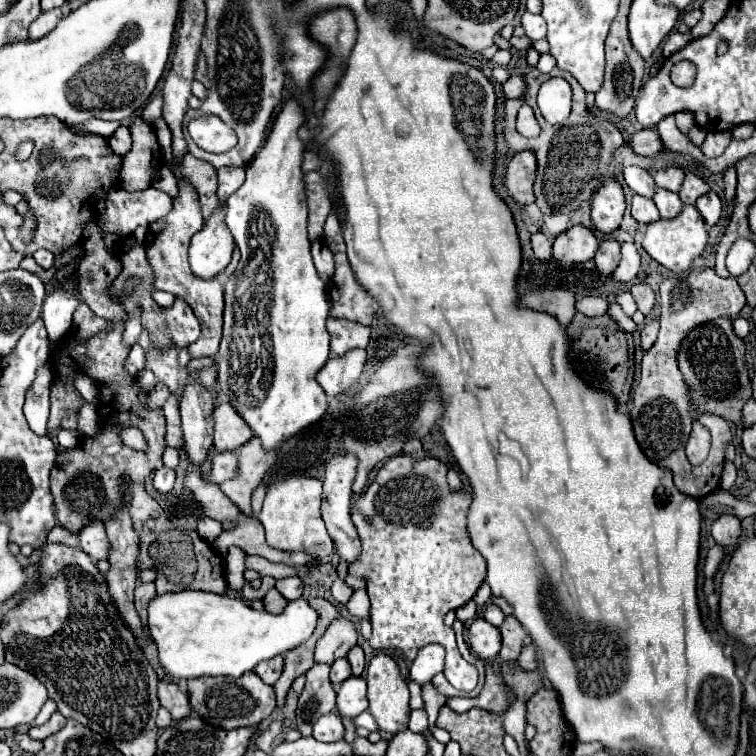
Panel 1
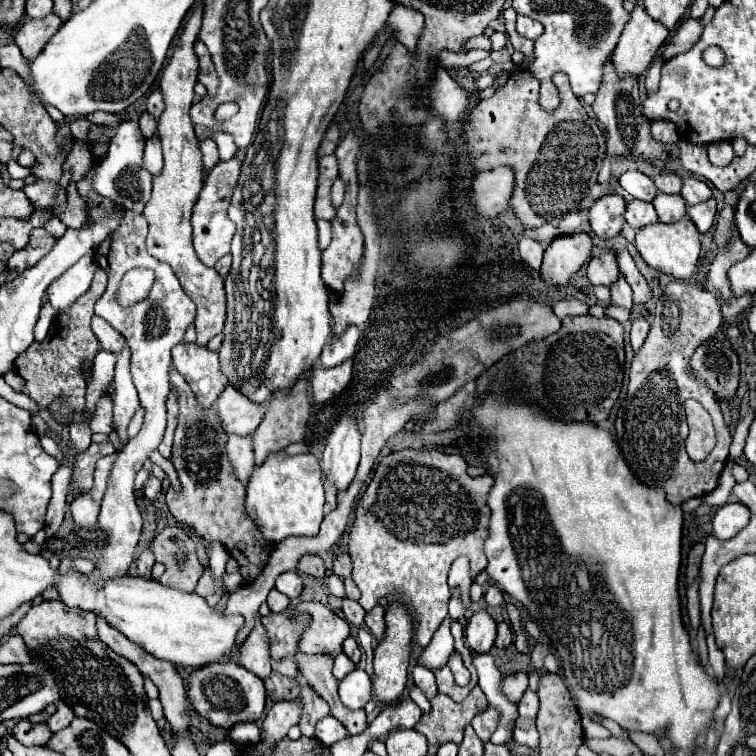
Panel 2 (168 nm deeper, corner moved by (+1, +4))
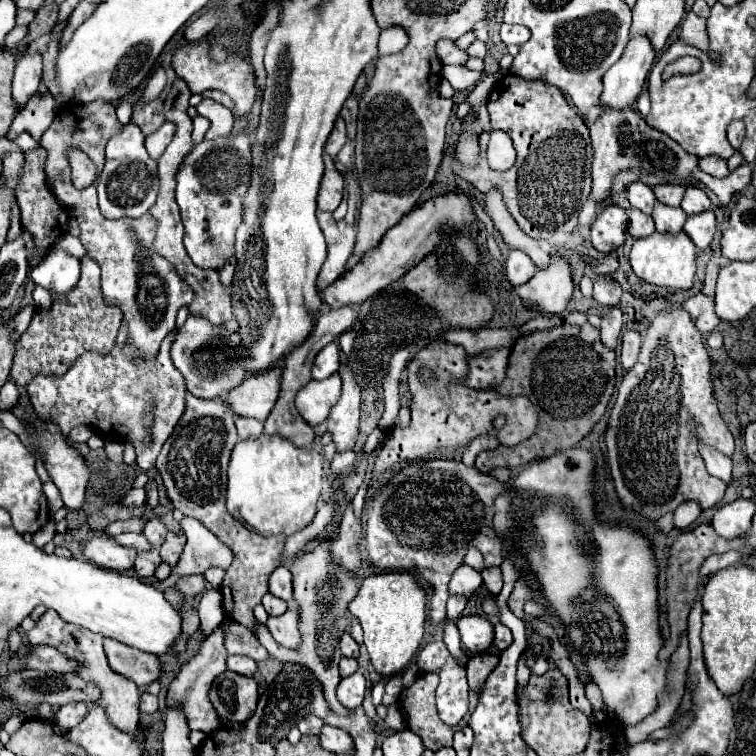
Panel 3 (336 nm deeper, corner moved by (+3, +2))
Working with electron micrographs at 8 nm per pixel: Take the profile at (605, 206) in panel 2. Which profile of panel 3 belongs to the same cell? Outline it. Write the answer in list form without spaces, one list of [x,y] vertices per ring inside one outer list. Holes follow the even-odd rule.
[[[607,206],[591,226],[591,242],[603,252],[615,252],[627,238],[627,214],[619,206]]]

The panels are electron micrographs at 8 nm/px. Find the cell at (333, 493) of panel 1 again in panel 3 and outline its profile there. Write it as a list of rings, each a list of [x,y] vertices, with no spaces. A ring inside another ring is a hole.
[[[341,364],[337,372],[343,380],[343,394],[329,414],[327,432],[333,436],[333,442],[337,444],[337,452],[343,452],[347,448],[353,448],[359,436],[361,390],[357,386],[353,372],[345,364]]]

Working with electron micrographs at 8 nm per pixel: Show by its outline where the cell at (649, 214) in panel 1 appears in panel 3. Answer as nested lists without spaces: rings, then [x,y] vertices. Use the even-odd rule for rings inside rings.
[[[637,208],[627,210],[627,214],[629,214],[629,234],[633,238],[645,238],[645,236],[651,236],[655,232],[655,224],[653,224],[651,216],[643,214]]]

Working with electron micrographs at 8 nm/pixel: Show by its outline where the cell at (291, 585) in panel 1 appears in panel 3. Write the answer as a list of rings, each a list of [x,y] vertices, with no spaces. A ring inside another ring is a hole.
[[[279,566],[269,576],[269,592],[285,602],[293,600],[293,586],[291,586],[291,572],[285,566]]]

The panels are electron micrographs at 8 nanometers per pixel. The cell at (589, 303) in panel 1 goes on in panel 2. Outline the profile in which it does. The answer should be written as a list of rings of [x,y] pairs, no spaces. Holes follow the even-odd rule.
[[[559,300],[559,302],[555,302],[555,306],[553,306],[553,310],[555,310],[555,314],[559,316],[559,318],[563,318],[563,316],[577,316],[577,314],[587,314],[589,312],[589,306],[585,304],[585,302],[581,302],[581,300]]]

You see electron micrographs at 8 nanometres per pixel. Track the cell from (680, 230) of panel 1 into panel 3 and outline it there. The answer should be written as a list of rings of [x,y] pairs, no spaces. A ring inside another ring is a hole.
[[[659,232],[639,238],[633,242],[629,262],[633,272],[643,280],[653,286],[665,286],[673,290],[689,290],[695,280],[695,244],[687,238],[687,234],[671,234],[663,236]]]

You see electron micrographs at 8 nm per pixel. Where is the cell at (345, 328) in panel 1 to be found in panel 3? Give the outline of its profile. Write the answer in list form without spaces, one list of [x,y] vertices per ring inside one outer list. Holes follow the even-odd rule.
[[[331,342],[317,354],[311,376],[315,380],[325,380],[327,376],[335,374],[337,368],[339,368],[339,346],[337,342]]]

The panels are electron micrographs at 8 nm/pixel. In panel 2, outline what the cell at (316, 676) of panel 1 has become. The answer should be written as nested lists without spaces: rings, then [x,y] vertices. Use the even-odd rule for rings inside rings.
[[[303,682],[303,686],[301,686],[301,704],[303,704],[303,712],[301,712],[299,728],[301,728],[303,736],[313,738],[315,724],[329,714],[329,706],[307,682]]]

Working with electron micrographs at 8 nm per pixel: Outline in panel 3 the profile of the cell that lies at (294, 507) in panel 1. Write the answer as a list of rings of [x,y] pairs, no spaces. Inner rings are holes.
[[[263,434],[235,444],[227,470],[227,510],[247,530],[263,536],[295,534],[317,512],[323,482],[323,454],[313,448],[295,448],[279,434]]]

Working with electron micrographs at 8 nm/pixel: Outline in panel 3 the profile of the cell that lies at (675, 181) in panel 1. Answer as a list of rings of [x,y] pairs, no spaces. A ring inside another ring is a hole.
[[[661,184],[661,186],[655,186],[653,188],[657,200],[661,204],[667,204],[667,206],[679,206],[681,200],[683,200],[683,194],[685,194],[685,188],[683,186],[675,186],[675,184]]]

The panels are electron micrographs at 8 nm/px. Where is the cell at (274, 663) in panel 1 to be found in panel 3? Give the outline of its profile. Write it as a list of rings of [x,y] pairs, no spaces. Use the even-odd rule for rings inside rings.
[[[229,656],[227,668],[237,674],[243,674],[243,676],[253,676],[257,670],[257,662],[249,656]]]

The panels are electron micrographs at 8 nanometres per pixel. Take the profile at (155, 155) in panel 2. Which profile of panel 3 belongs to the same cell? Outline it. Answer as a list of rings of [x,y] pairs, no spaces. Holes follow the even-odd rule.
[[[165,122],[159,130],[155,130],[153,134],[149,134],[145,138],[145,148],[147,148],[149,156],[157,160],[165,152],[167,144],[173,140],[173,134],[175,134],[175,124],[173,122]]]

